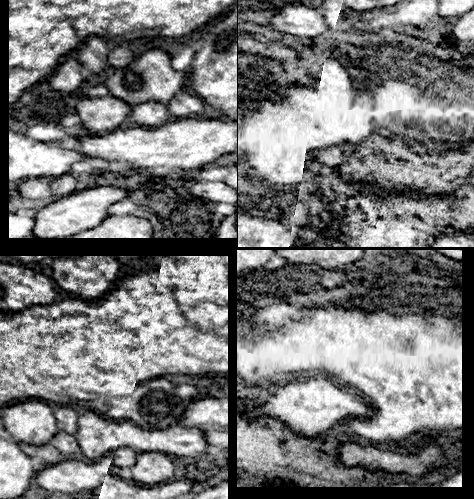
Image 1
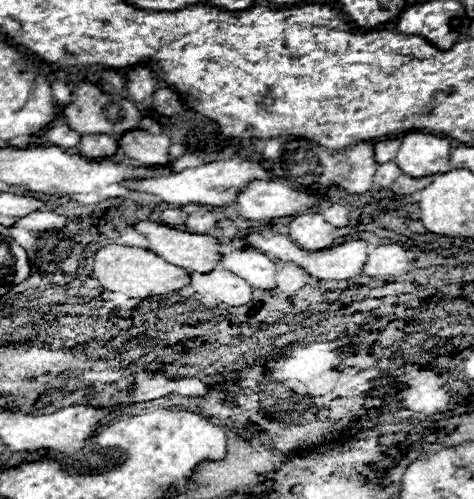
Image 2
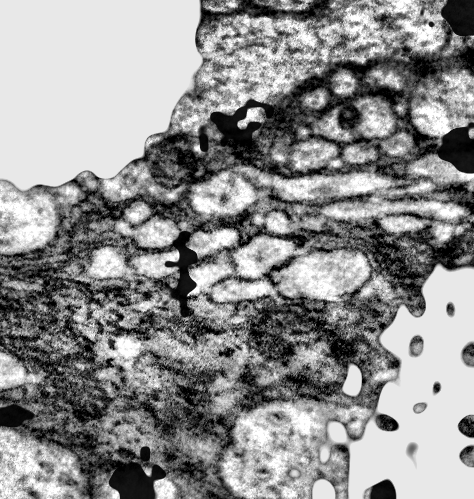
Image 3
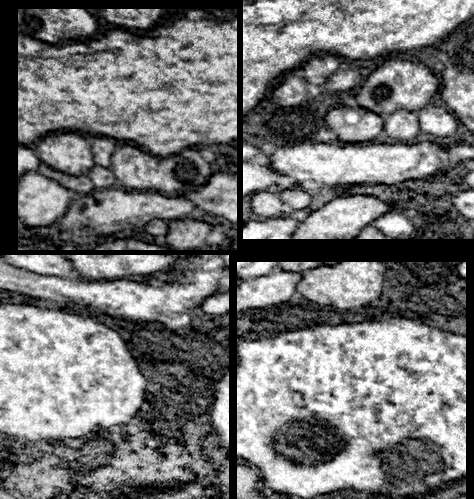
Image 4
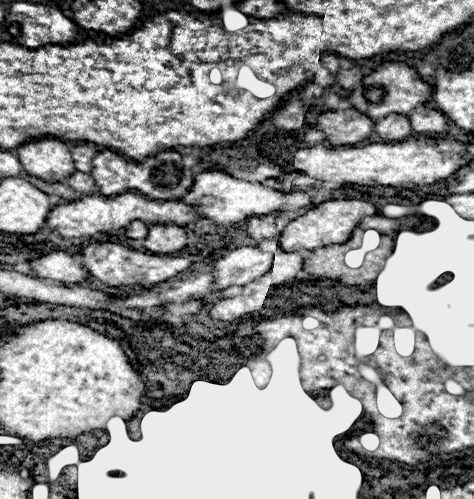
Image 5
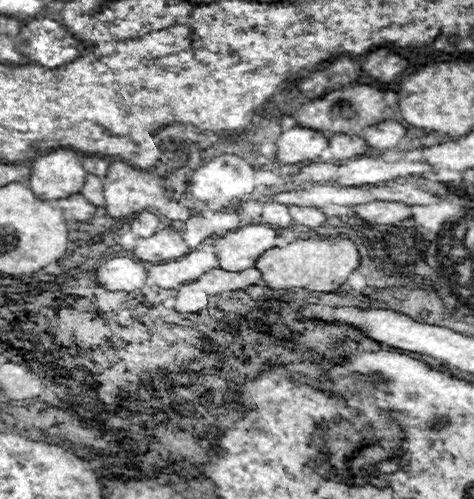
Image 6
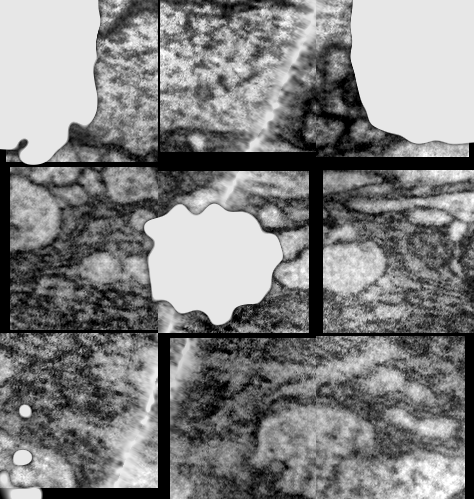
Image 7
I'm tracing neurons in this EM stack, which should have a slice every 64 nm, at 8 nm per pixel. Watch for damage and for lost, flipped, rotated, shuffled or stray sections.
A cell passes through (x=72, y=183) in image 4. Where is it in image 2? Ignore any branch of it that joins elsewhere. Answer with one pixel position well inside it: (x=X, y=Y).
(x=405, y=186)

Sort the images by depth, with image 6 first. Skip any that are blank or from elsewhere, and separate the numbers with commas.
6, 3, 7, 2, 1, 5, 4

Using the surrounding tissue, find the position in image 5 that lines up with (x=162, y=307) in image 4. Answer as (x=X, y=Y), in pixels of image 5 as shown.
(x=168, y=313)

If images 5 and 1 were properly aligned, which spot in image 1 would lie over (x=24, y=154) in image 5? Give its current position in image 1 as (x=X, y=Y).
(x=7, y=414)

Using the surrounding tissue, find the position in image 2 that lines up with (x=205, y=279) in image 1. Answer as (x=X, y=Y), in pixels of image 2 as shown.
(x=254, y=39)

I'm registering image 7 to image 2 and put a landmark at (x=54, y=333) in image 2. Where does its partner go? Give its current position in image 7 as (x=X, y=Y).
(x=430, y=328)

